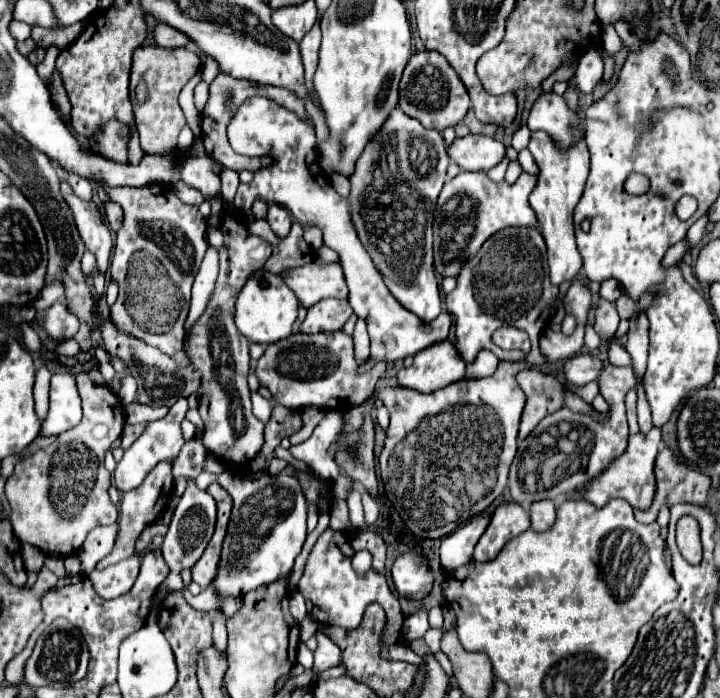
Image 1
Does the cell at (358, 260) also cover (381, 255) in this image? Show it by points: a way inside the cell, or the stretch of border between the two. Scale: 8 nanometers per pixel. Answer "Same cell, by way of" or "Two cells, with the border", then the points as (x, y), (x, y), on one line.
Two cells, with the border (349, 207), (351, 219), (360, 242), (364, 245), (378, 272), (382, 275), (388, 290), (403, 306)

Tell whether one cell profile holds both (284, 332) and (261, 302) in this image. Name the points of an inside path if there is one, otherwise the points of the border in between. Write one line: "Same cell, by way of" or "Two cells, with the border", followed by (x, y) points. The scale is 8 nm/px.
Same cell, by way of (269, 317)

